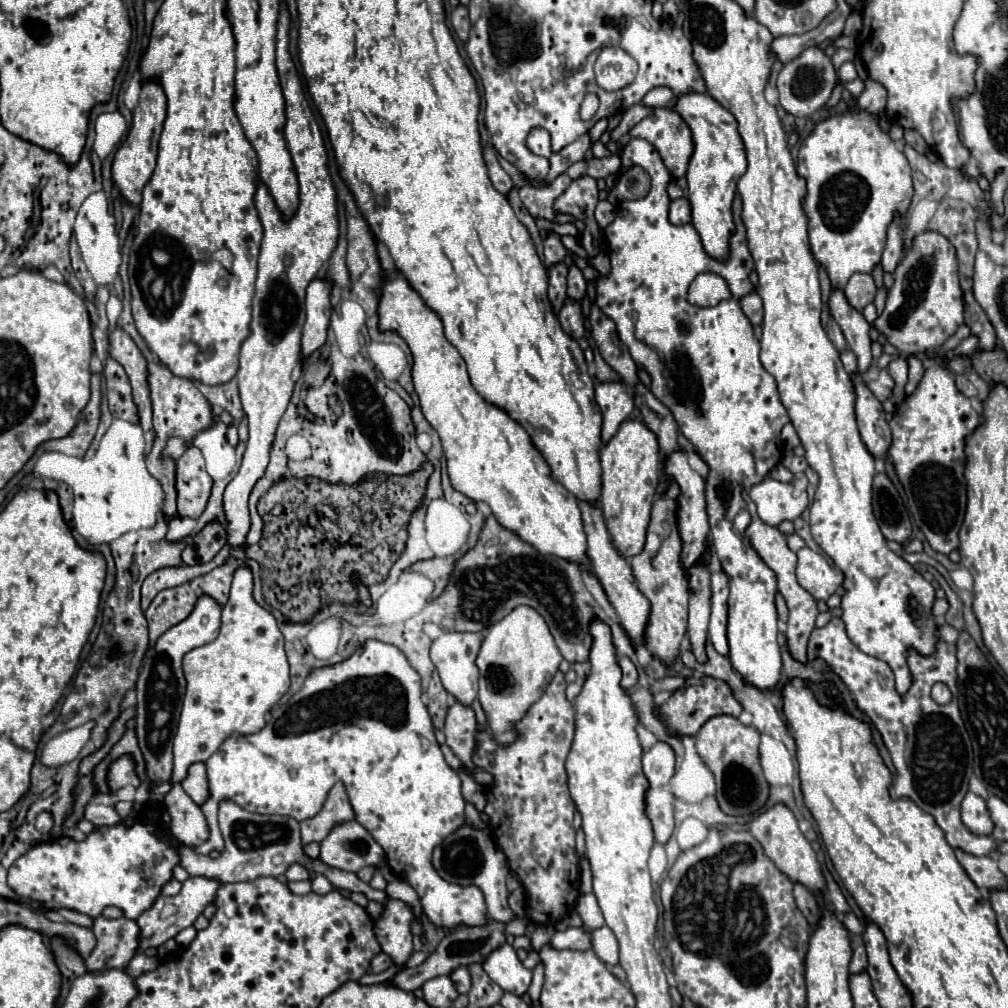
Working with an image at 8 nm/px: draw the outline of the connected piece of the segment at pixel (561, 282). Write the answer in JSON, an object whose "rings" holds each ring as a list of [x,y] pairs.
{"rings":[[[563,262],[549,268],[549,300],[553,312],[559,314],[567,300],[567,266]]]}

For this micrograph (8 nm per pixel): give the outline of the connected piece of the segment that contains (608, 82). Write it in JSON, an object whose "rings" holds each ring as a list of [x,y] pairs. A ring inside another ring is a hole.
{"rings":[[[603,48],[595,62],[595,79],[607,91],[620,90],[631,84],[637,74],[635,60],[621,48]]]}

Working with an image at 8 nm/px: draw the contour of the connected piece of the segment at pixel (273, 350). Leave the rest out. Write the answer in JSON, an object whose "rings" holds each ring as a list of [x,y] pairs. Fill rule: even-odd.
{"rings":[[[281,4],[281,14],[277,22],[277,72],[285,96],[285,128],[283,136],[287,142],[287,148],[291,152],[297,180],[299,180],[299,206],[295,214],[285,220],[281,210],[277,208],[269,188],[259,182],[257,192],[255,192],[255,208],[259,212],[259,220],[263,224],[263,242],[261,242],[261,254],[259,254],[259,276],[257,276],[257,292],[253,298],[253,320],[251,320],[251,336],[243,342],[241,346],[241,358],[239,358],[239,372],[237,372],[237,382],[239,382],[239,394],[241,394],[241,404],[249,420],[249,440],[247,440],[247,450],[241,462],[239,472],[235,478],[227,484],[225,488],[225,516],[227,516],[227,544],[231,546],[233,552],[245,552],[247,546],[247,534],[251,528],[251,518],[249,518],[249,496],[257,480],[265,474],[265,468],[269,464],[269,452],[275,440],[275,432],[279,426],[279,420],[289,404],[291,392],[293,392],[293,382],[291,382],[291,372],[293,368],[301,362],[301,328],[305,322],[305,290],[309,282],[313,282],[327,260],[331,258],[335,246],[337,246],[337,234],[339,234],[339,222],[337,222],[337,192],[329,176],[329,166],[327,166],[327,150],[325,142],[321,136],[321,130],[307,106],[307,100],[303,96],[301,80],[295,70],[295,64],[287,52],[289,46],[289,12],[285,4]],[[291,256],[291,262],[285,264],[285,258]]]}

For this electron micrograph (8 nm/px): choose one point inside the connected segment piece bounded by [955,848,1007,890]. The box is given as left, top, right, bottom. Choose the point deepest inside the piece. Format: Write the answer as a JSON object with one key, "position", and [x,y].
{"position":[983,870]}

